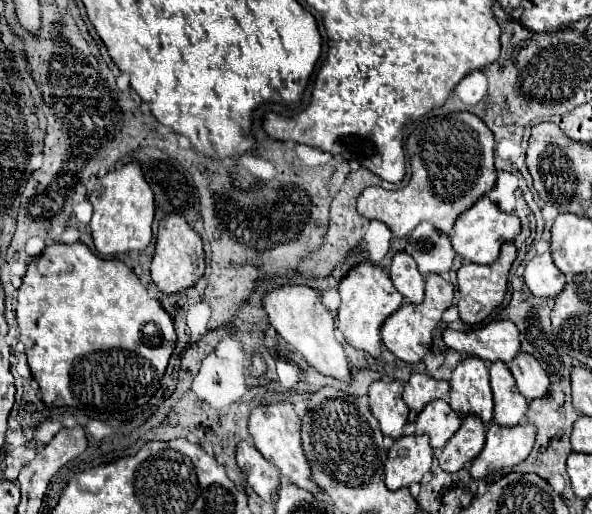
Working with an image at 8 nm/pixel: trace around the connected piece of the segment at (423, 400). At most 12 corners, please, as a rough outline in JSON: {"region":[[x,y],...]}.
{"region":[[411,374],[403,388],[409,422],[425,404],[447,398],[449,382]]}

